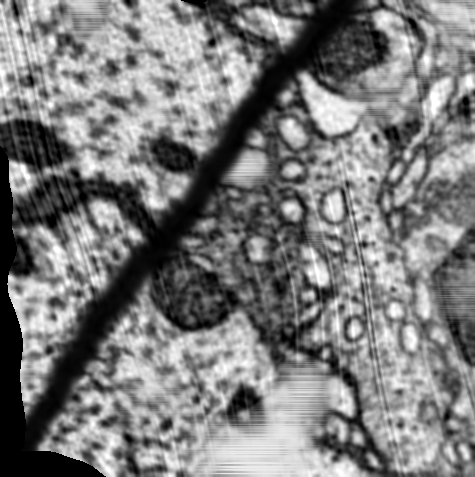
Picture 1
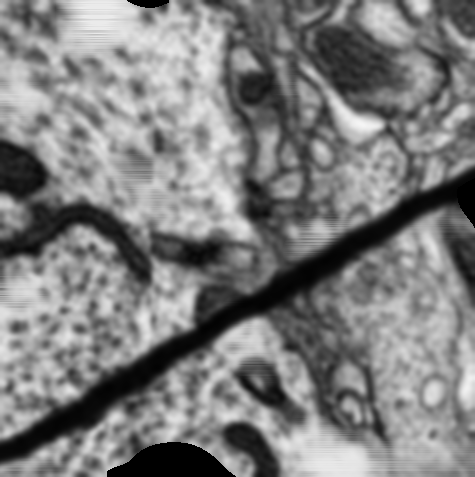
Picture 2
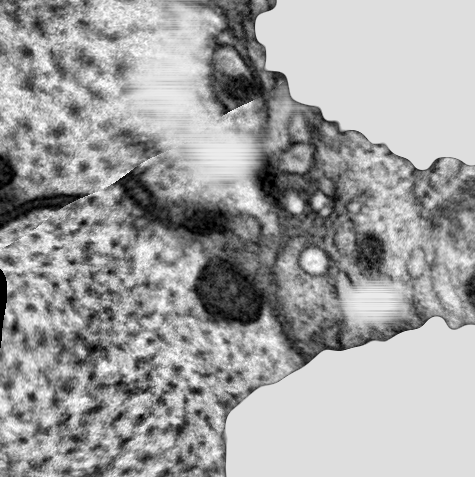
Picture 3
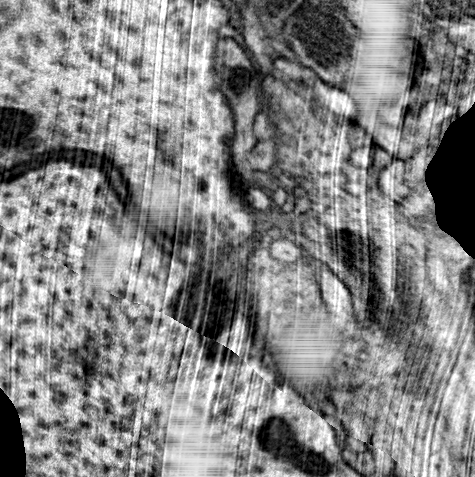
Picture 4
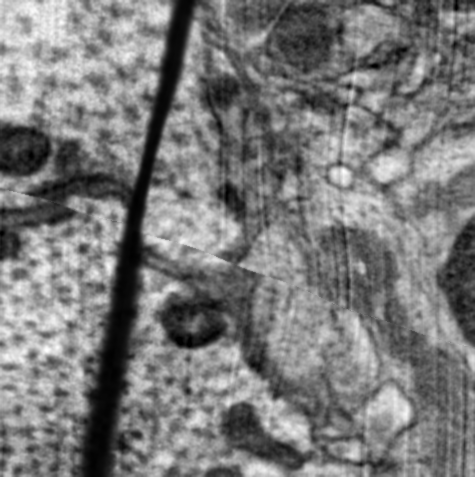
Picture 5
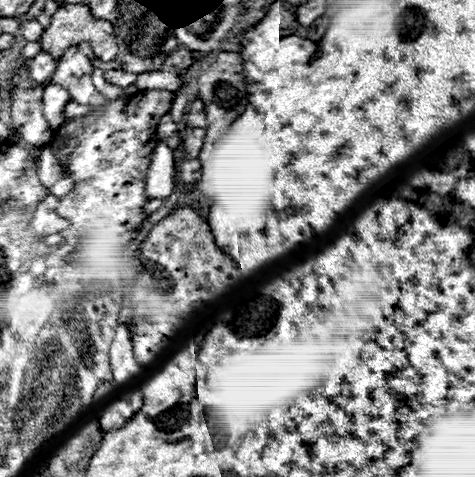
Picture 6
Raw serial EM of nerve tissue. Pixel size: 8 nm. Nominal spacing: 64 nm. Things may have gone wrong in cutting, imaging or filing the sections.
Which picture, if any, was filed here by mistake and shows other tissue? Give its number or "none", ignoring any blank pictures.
none

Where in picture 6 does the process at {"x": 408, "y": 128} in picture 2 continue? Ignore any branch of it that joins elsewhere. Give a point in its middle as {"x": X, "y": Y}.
{"x": 73, "y": 70}

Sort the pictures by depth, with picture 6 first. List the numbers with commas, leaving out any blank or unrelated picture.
6, 5, 4, 3, 2, 1

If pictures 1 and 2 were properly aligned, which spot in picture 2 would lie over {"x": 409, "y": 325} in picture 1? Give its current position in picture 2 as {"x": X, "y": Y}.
{"x": 423, "y": 282}

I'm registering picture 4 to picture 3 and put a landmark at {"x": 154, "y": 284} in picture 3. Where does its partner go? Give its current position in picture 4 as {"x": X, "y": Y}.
{"x": 157, "y": 319}

